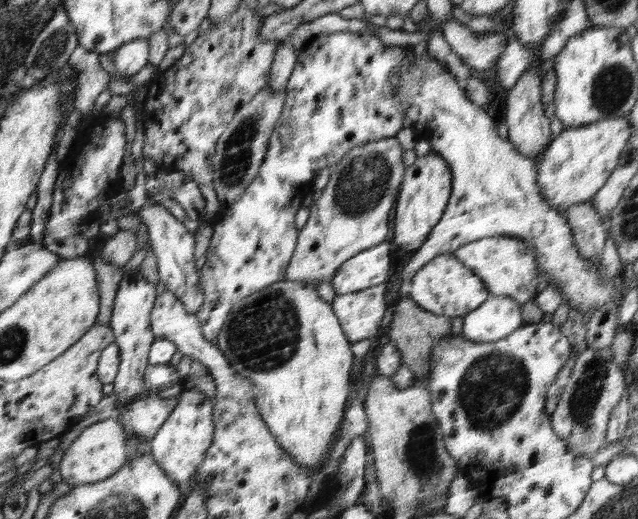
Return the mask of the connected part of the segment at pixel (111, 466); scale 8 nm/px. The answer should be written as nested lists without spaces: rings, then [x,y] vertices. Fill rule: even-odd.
[[[115,417],[87,427],[65,454],[59,467],[58,478],[73,486],[95,483],[110,478],[127,463],[126,439],[126,431]]]

